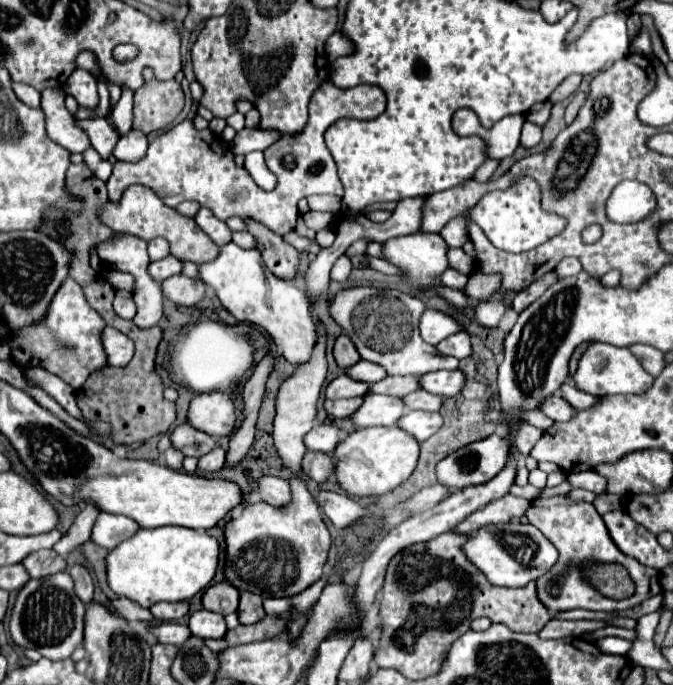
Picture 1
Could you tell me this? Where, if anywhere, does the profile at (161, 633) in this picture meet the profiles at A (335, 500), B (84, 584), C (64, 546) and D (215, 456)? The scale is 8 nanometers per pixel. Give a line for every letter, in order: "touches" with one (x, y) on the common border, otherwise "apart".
A: apart
B: apart
C: apart
D: apart

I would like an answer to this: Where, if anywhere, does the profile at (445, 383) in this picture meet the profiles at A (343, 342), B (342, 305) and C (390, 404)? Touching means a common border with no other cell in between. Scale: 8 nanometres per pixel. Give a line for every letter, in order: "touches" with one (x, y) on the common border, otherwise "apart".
A: apart
B: touches (438, 370)
C: apart

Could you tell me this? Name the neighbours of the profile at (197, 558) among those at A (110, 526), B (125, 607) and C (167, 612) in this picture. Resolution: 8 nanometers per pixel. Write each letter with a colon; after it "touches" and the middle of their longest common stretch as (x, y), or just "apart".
A: touches (125, 539)
B: touches (133, 601)
C: touches (169, 601)

